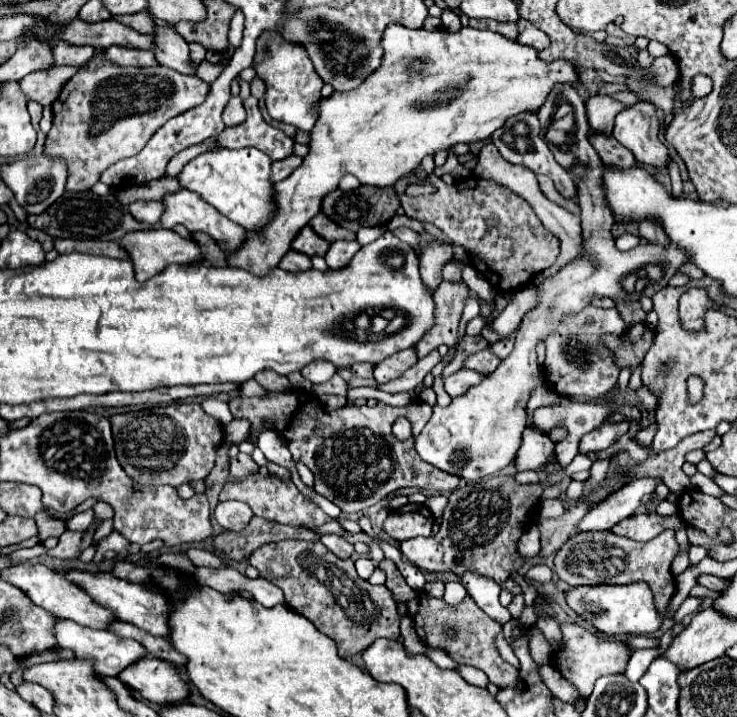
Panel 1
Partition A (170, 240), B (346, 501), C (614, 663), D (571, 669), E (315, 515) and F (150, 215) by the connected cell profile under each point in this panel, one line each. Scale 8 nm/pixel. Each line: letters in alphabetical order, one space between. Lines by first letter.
A
B
C D
E
F

